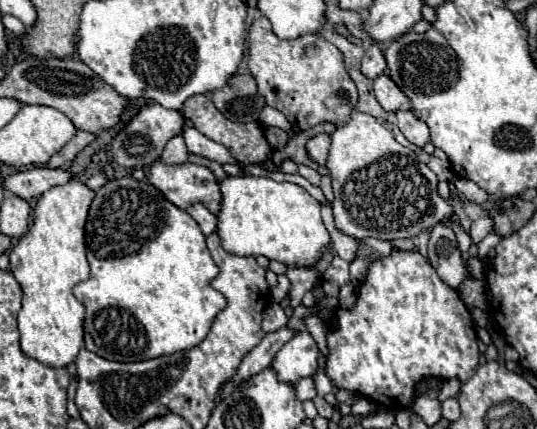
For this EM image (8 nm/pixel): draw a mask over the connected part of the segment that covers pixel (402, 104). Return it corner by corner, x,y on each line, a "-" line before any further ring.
380,74
376,80
374,80
374,96
376,96
376,100
378,100
378,104
386,110
386,112
390,112
390,114
394,114
394,112
398,112
398,110
410,110
410,102
408,102
408,98
398,90
398,86
386,76
386,74

